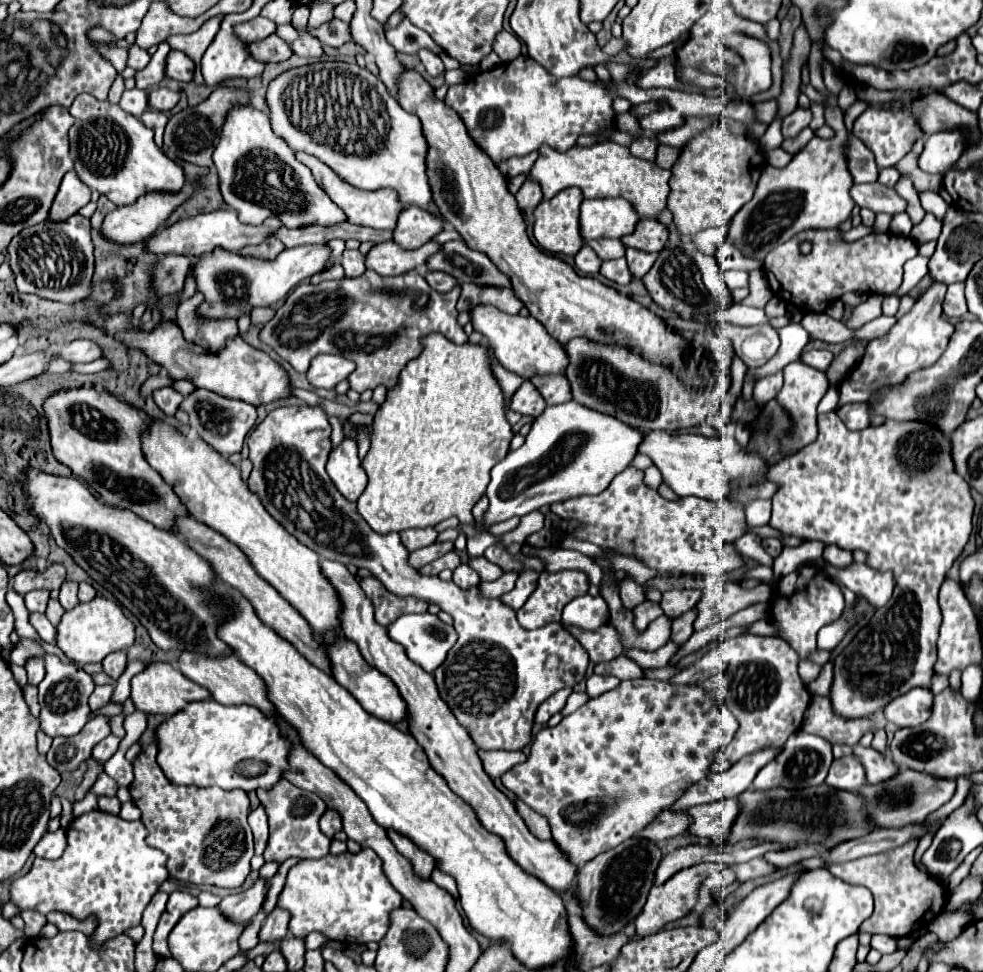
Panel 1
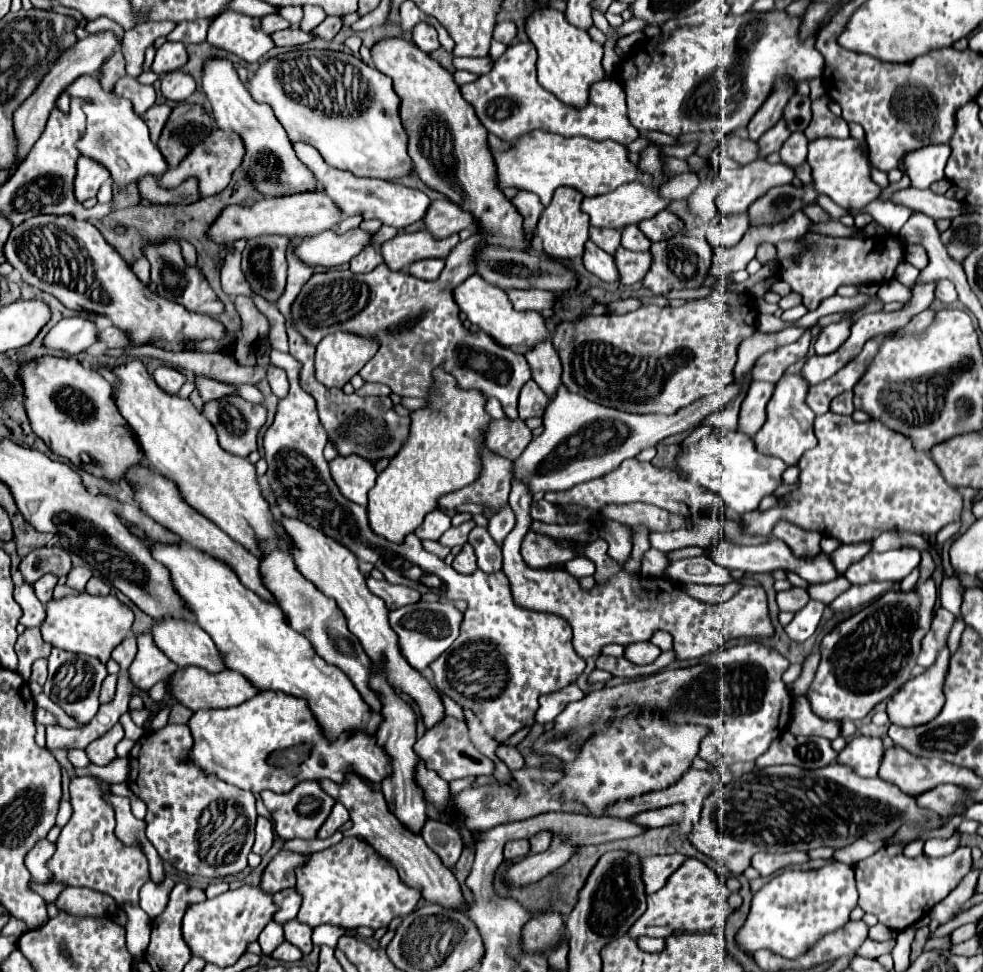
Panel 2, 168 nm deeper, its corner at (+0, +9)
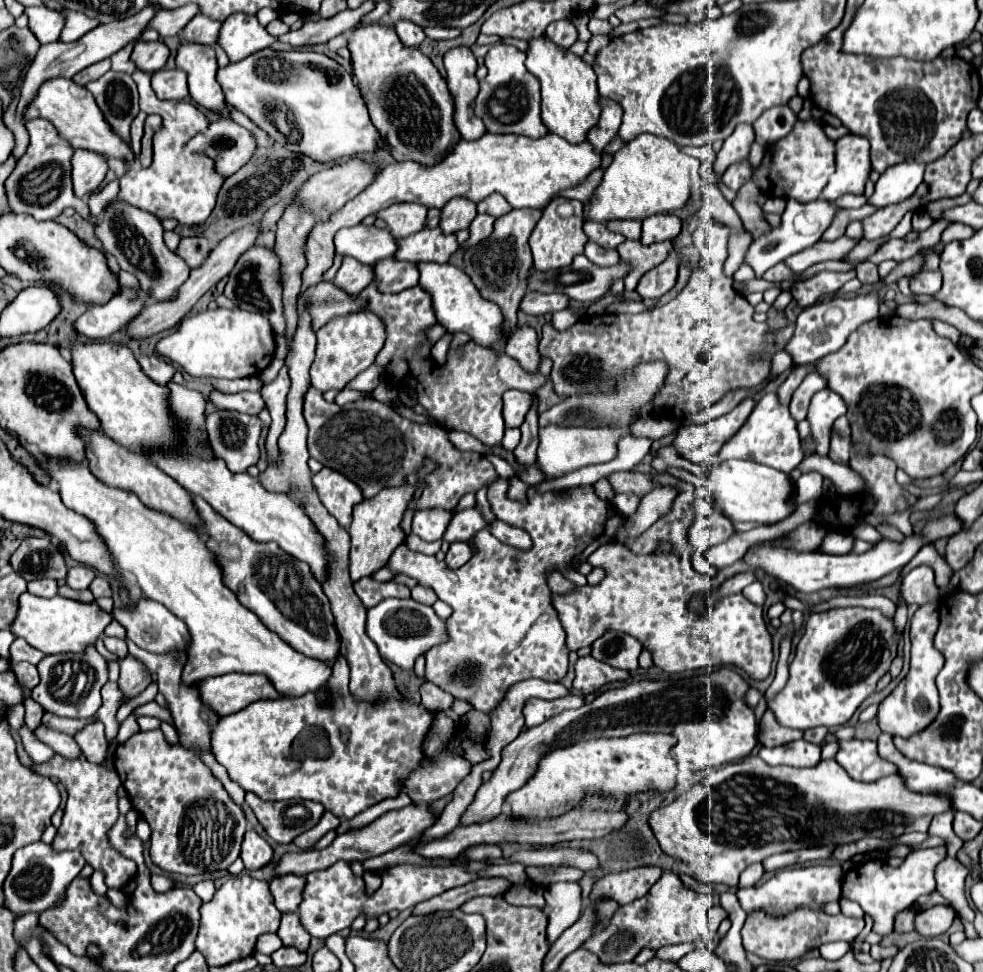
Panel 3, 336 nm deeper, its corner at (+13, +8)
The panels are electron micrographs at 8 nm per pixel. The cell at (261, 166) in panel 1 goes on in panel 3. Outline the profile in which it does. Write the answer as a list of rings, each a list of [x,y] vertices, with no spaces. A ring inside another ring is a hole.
[[[182,42],[178,48],[176,66],[188,74],[190,96],[200,106],[216,112],[220,118],[230,118],[232,106],[224,100],[224,92],[218,86],[218,62],[212,46]]]

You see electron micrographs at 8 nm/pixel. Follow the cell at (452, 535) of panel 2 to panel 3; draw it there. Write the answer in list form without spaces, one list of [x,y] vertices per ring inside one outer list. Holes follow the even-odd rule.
[[[468,508],[468,510],[462,510],[458,514],[454,514],[454,518],[450,520],[442,540],[452,544],[452,542],[466,542],[470,540],[478,530],[482,530],[486,526],[482,514],[476,510],[476,508]]]

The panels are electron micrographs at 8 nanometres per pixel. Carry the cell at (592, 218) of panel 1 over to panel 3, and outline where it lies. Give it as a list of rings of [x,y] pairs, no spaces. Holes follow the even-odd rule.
[[[640,134],[614,154],[600,186],[584,204],[584,216],[606,224],[608,220],[644,220],[652,214],[682,208],[690,196],[690,170],[696,166],[699,169],[699,160],[686,156],[674,142]]]

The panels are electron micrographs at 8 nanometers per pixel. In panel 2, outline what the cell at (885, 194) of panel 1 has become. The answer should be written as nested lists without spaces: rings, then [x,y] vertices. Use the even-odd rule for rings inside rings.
[[[909,187],[891,195],[891,201],[897,205],[905,205],[913,211],[921,211],[933,219],[953,219],[955,215],[961,215],[967,211],[967,205],[963,205],[963,201],[935,195],[929,189],[913,191],[913,187]]]

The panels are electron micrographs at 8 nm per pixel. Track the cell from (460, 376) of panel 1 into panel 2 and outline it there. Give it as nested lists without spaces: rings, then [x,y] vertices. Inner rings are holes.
[[[441,369],[433,371],[433,377],[435,377],[435,387],[431,391],[431,397],[427,399],[429,407],[415,411],[411,415],[411,433],[403,451],[399,451],[399,455],[393,457],[393,461],[389,463],[389,467],[379,473],[377,485],[369,491],[369,505],[367,505],[369,527],[373,529],[373,533],[381,535],[391,543],[403,543],[405,537],[423,523],[425,515],[437,509],[437,499],[441,495],[473,483],[481,471],[479,449],[483,445],[483,427],[491,421],[491,417],[485,413],[485,397],[479,391],[459,389],[457,381]]]

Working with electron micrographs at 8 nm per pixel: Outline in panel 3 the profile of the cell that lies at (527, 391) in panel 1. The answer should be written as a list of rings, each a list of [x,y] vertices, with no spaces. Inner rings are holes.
[[[508,390],[504,394],[504,422],[506,428],[520,426],[528,414],[528,408],[534,402],[534,394],[520,392],[520,390]]]

